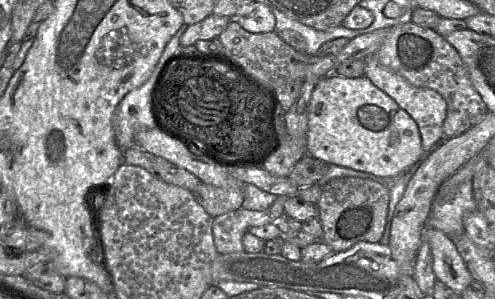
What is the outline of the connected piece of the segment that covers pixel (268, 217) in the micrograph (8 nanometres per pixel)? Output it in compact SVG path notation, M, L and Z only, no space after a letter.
M277 196L275 202L265 210L239 208L213 218L213 239L220 254L244 251L242 239L248 229L276 223L284 214L284 203L289 196Z

